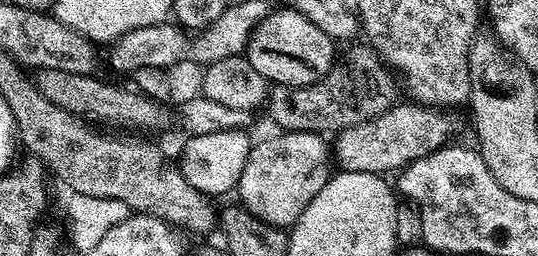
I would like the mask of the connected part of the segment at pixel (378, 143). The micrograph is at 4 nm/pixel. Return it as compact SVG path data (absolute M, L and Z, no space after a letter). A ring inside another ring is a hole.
M398 102L378 120L351 126L336 133L335 158L340 167L347 172L396 173L411 161L427 158L427 154L446 147L453 136L453 116L449 113L452 111L426 106L420 102L412 103Z

